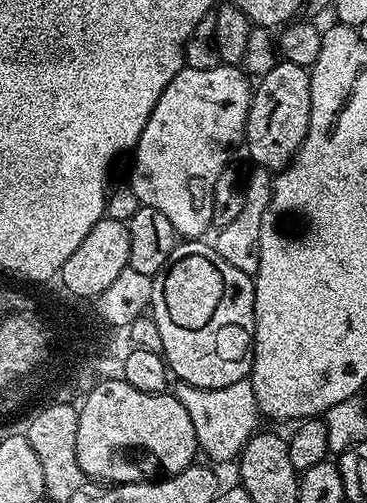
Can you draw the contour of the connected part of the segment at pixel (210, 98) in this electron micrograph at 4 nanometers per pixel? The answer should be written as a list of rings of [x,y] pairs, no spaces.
[[[223,62],[210,70],[194,70],[185,66],[176,77],[162,90],[158,106],[146,122],[146,130],[138,138],[132,160],[130,183],[134,194],[138,194],[141,205],[158,210],[170,218],[177,237],[200,238],[204,231],[212,228],[214,210],[214,182],[218,174],[229,163],[228,151],[244,140],[244,127],[248,121],[248,108],[252,105],[253,85],[248,85],[239,67]]]

